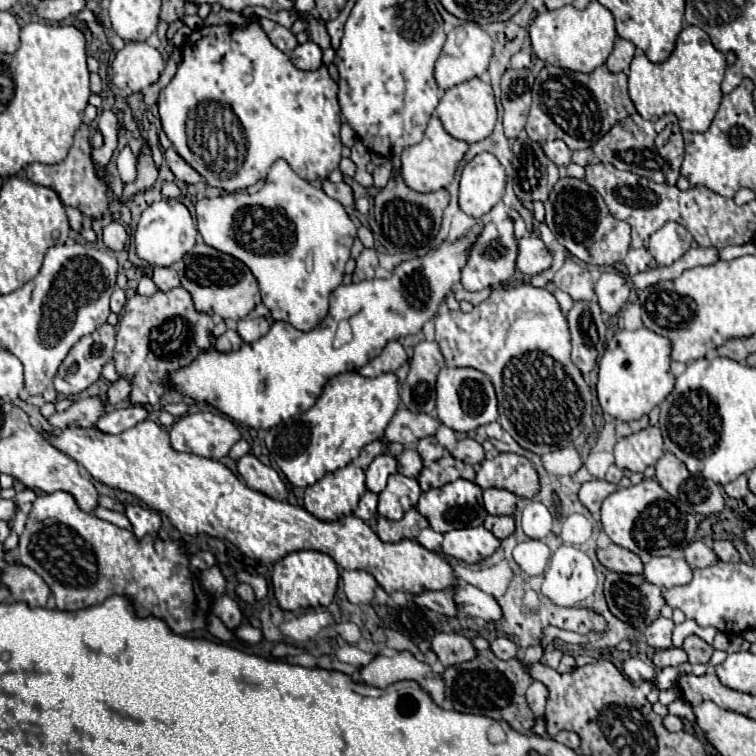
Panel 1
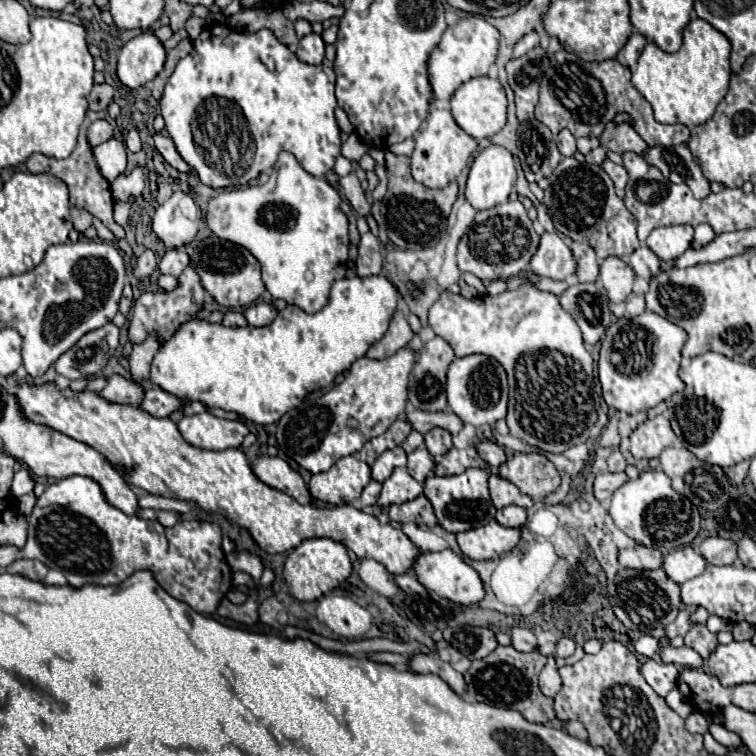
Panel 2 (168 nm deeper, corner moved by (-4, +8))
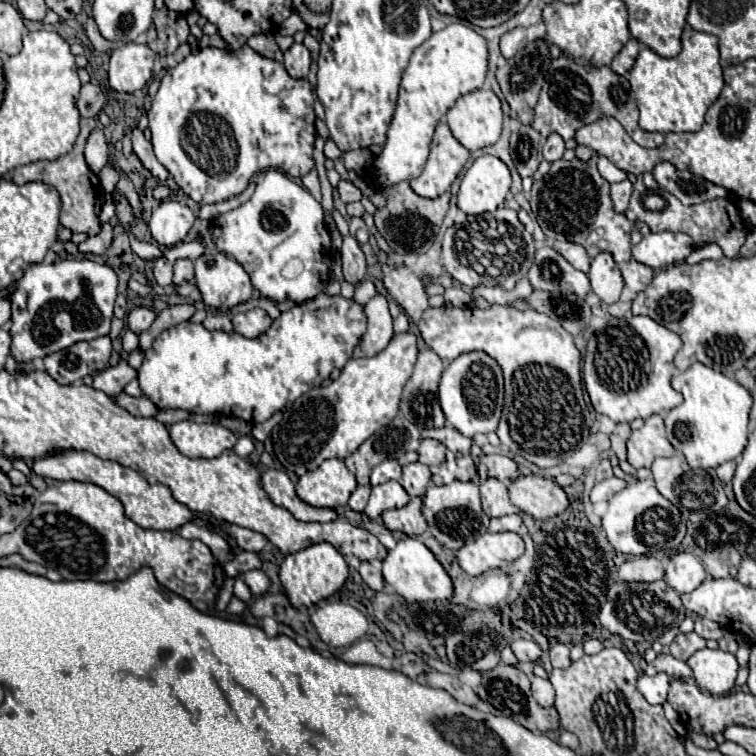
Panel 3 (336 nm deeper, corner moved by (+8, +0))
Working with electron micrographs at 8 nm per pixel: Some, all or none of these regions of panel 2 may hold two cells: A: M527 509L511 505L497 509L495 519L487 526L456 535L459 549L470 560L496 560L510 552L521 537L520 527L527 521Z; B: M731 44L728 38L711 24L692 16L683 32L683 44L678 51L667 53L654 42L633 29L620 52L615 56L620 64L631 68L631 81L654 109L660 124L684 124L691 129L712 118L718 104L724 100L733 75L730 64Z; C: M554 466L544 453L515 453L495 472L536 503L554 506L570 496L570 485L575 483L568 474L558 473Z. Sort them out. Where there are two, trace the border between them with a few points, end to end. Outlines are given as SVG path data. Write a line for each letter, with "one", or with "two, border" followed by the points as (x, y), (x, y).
A: two, border (494, 519), (501, 525), (519, 528)
B: two, border (649, 41), (643, 47), (633, 70)
C: two, border (563, 475), (559, 479), (559, 485), (542, 501)

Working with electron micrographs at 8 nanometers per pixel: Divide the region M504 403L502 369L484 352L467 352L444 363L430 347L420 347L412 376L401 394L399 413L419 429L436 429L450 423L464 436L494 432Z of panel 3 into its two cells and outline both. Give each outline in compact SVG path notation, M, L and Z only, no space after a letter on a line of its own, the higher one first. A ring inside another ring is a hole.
M420 347L412 376L401 394L399 413L419 429L436 429L445 426L445 417L439 403L439 380L446 363L430 347Z
M467 352L446 364L439 380L439 403L445 423L450 423L464 436L494 432L498 427L504 403L502 369L484 352Z

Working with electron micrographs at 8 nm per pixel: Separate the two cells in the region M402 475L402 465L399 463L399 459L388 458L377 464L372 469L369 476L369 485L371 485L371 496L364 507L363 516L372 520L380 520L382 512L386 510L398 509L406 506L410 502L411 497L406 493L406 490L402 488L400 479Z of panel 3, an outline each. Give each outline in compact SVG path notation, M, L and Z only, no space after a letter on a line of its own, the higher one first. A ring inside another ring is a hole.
M388 458L372 469L369 476L369 485L377 486L379 484L385 484L389 480L400 481L401 475L402 465L399 463L399 459Z
M389 480L385 484L371 486L371 496L364 507L363 516L372 520L380 520L382 512L406 506L411 497L397 480Z

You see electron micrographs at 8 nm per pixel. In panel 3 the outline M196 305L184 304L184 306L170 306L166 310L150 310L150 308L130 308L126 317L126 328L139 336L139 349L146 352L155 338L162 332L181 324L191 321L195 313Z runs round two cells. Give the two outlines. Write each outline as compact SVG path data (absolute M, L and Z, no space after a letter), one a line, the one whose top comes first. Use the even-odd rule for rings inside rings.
M184 304L184 306L170 306L166 310L162 310L162 312L161 309L158 310L157 318L152 323L152 326L139 336L139 349L145 353L152 346L155 338L160 336L162 332L165 332L168 328L172 328L172 326L176 326L176 324L191 321L196 308L196 305L190 306L190 304Z
M130 308L126 317L126 328L130 329L136 336L148 330L157 318L158 310L150 308Z

